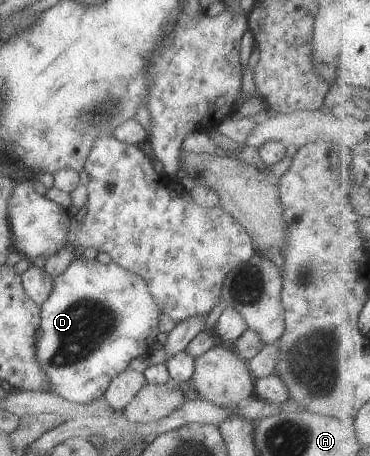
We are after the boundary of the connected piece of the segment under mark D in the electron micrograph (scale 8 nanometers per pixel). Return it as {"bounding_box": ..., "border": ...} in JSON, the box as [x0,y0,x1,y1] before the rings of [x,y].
{"bounding_box":[35,259,161,405],"border":[[[75,259],[65,273],[53,278],[53,290],[42,304],[41,324],[35,333],[35,359],[47,377],[51,392],[77,405],[87,405],[105,394],[113,377],[129,368],[133,359],[157,347],[161,312],[147,283],[115,263],[103,265],[97,259]]]}

